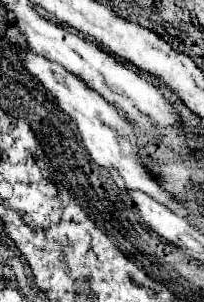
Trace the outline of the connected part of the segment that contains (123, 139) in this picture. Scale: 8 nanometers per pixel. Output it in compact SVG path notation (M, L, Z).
M17 45L17 53L19 53L19 57L21 57L23 69L25 69L27 73L31 73L33 77L37 77L37 79L43 83L43 87L45 87L53 97L57 97L59 107L69 115L69 119L73 119L73 121L77 123L79 133L81 133L81 139L83 139L83 145L85 145L85 149L89 151L89 155L93 157L95 163L101 163L101 167L107 167L107 169L109 169L109 167L117 169L119 175L121 175L123 181L125 181L125 187L129 187L129 189L139 189L139 191L143 191L143 193L151 195L153 199L157 199L159 203L167 205L169 209L173 209L177 215L187 217L185 209L183 209L177 201L173 201L169 195L165 195L163 189L161 189L161 185L159 185L153 177L149 177L147 169L141 165L139 155L137 155L139 147L137 147L137 141L135 141L135 133L133 133L131 125L117 113L117 109L115 109L113 105L109 105L109 103L107 103L101 95L97 95L93 89L85 87L85 83L79 81L73 73L65 71L65 67L61 67L61 65L55 63L55 61L49 61L49 59L43 57L43 55L33 53L27 45Z

